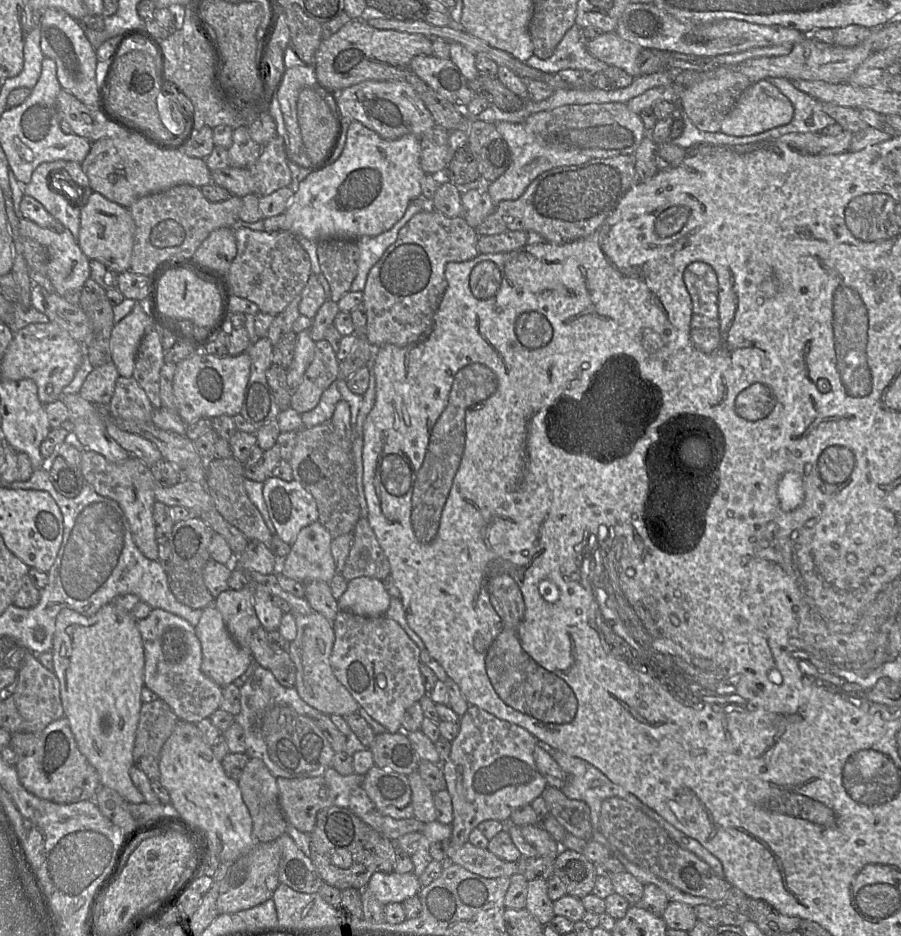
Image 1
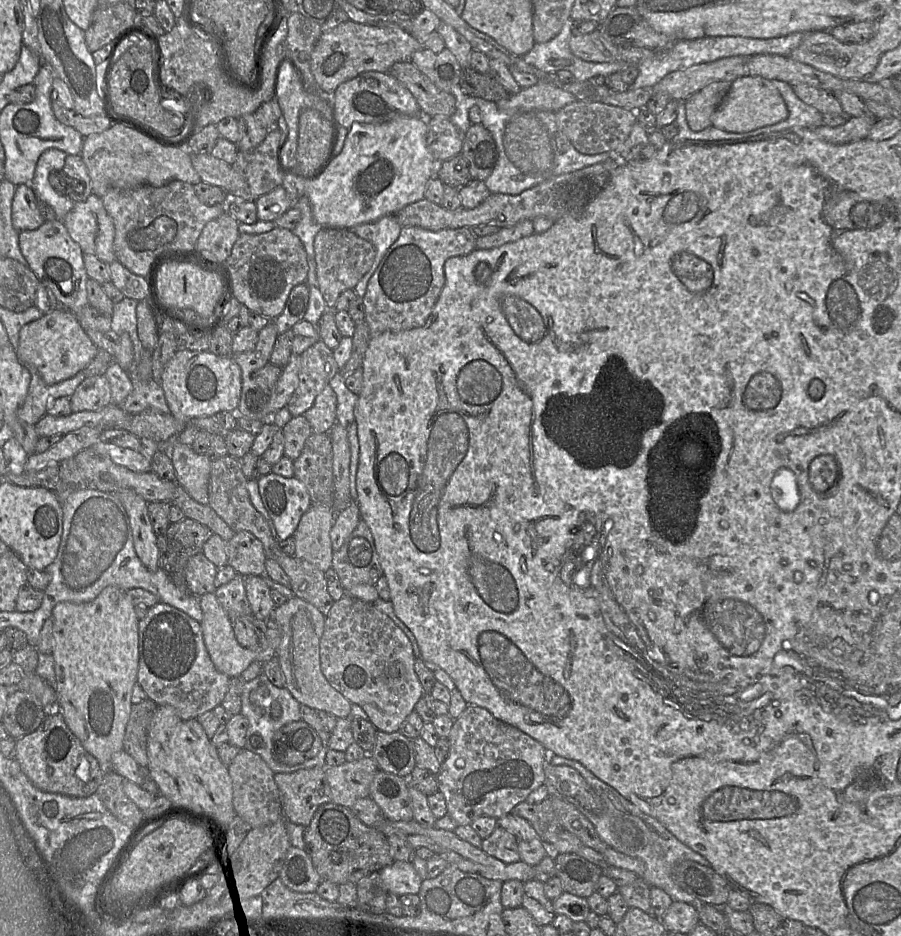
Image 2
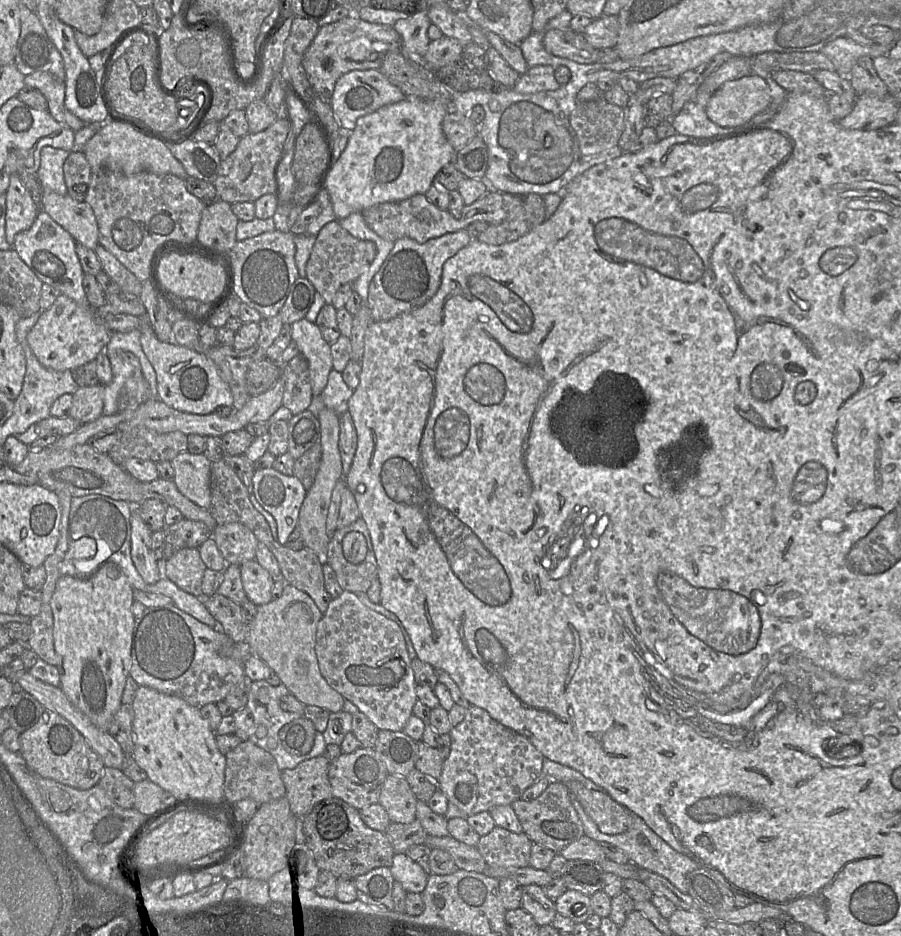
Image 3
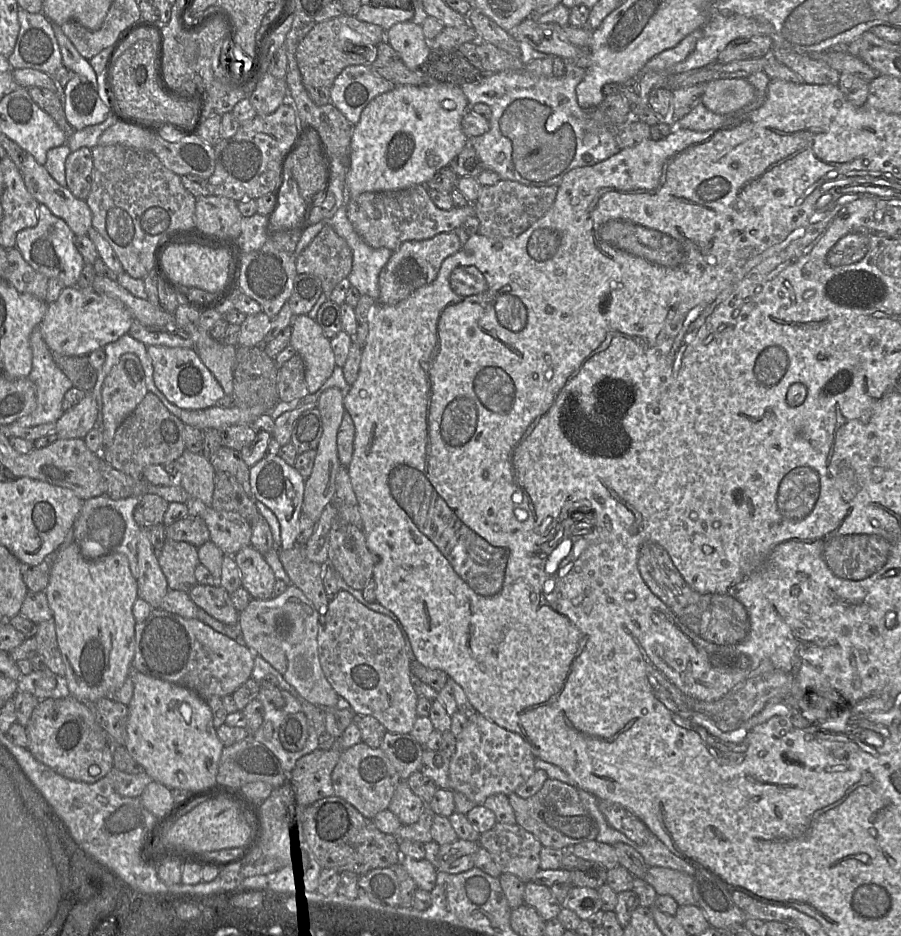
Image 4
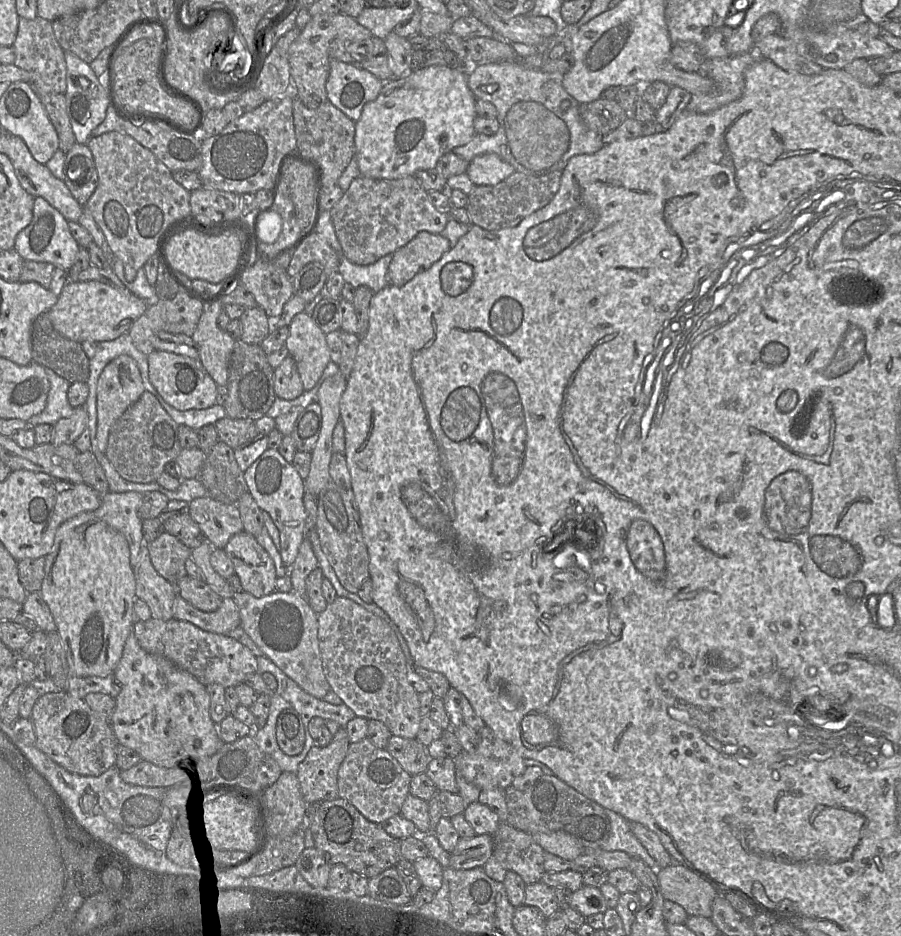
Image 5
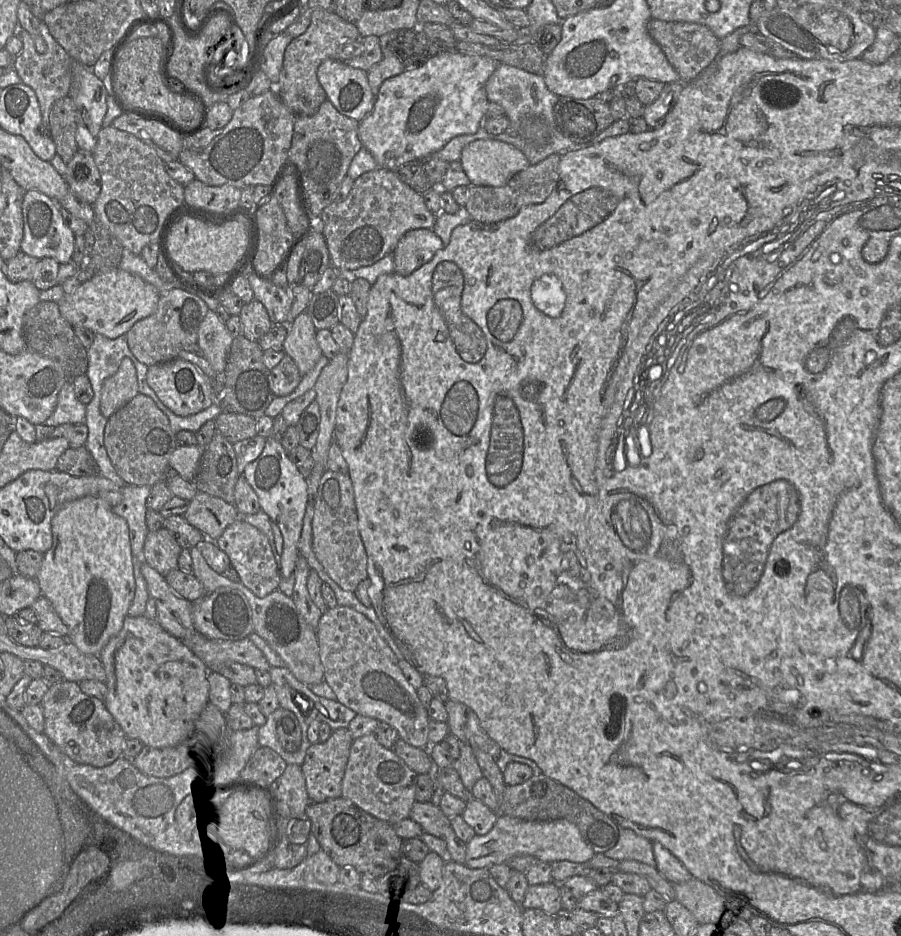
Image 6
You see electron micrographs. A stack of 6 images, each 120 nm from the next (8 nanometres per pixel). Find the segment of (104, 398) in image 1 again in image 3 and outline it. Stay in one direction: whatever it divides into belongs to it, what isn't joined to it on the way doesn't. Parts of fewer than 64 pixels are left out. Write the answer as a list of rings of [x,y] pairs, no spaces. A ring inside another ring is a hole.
[[[104,385],[79,387],[73,394],[69,417],[80,424],[89,423],[102,415],[104,406]]]

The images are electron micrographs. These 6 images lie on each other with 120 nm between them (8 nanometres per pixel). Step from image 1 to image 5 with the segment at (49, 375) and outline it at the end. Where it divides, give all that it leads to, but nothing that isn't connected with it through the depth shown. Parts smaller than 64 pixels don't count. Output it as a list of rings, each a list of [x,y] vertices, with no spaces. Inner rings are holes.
[[[68,281],[68,283],[64,286],[61,294],[58,297],[56,304],[47,312],[48,316],[52,322],[53,327],[65,338],[70,340],[82,343],[85,340],[94,341],[94,342],[103,342],[103,341],[111,341],[118,338],[120,335],[124,333],[128,333],[132,323],[136,321],[141,315],[145,313],[148,308],[148,303],[144,299],[139,298],[138,296],[131,293],[129,290],[118,290],[108,284],[99,282],[99,281]]]

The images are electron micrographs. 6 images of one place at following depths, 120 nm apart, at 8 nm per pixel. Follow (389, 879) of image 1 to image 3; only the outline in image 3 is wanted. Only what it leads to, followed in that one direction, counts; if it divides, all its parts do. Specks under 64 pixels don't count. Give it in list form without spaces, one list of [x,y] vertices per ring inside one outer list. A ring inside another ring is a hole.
[[[396,853],[390,867],[394,879],[400,882],[407,892],[421,893],[426,887],[428,875],[417,861],[405,853]]]

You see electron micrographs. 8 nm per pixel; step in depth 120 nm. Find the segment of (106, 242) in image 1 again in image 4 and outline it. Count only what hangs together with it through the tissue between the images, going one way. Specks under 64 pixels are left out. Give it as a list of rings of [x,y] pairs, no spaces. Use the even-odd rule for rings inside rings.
[[[25,153],[22,176],[28,191],[40,204],[44,204],[55,216],[63,219],[75,235],[88,235],[92,227],[92,212],[85,200],[75,197],[67,187],[61,186],[45,166],[39,164],[29,153]]]

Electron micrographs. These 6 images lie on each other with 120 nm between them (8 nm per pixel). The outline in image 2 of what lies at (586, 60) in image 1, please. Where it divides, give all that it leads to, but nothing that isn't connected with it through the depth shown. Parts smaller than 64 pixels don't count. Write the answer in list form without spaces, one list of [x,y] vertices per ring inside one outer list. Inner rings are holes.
[[[571,18],[566,20],[560,33],[552,40],[535,43],[533,48],[522,56],[524,61],[548,73],[567,70],[573,74],[576,81],[590,80],[598,75],[607,77],[615,72],[624,71],[630,65],[623,61],[587,62],[576,57],[569,47],[569,41],[573,35],[573,22]]]

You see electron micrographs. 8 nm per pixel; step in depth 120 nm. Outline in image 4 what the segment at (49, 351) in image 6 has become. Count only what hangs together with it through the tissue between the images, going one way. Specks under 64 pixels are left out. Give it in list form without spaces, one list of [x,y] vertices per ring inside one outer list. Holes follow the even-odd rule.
[[[51,352],[57,367],[71,380],[74,387],[91,391],[97,381],[97,370],[90,364],[88,356],[68,356]]]

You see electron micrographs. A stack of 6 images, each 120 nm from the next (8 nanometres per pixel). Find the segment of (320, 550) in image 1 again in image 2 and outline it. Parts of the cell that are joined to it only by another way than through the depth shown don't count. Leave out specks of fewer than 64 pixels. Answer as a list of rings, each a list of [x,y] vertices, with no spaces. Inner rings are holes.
[[[311,505],[294,532],[294,556],[312,563],[323,572],[330,569],[334,553],[330,530],[335,516],[330,507]]]

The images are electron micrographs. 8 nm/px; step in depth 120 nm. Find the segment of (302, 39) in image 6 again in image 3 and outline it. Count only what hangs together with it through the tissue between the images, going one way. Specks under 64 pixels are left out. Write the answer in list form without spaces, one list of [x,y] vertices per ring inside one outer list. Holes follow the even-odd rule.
[[[354,13],[331,24],[319,27],[304,53],[302,65],[316,93],[330,102],[336,81],[353,70],[379,69],[388,53],[400,52],[402,40],[393,26],[370,23]]]

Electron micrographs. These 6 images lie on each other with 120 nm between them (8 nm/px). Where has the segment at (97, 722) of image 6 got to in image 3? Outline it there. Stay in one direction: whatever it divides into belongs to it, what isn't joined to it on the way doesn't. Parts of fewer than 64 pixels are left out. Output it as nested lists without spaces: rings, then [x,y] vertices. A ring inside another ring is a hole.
[[[45,710],[34,726],[20,734],[20,744],[20,754],[28,767],[44,778],[88,790],[97,785],[103,775],[105,765],[102,758],[78,730],[56,712]]]

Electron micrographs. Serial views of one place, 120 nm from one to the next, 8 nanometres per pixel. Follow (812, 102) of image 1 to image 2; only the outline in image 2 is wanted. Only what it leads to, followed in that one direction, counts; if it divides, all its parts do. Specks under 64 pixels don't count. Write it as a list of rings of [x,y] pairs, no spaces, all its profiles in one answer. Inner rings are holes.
[[[771,80],[771,82],[785,101],[788,108],[788,117],[776,124],[750,131],[751,136],[781,132],[792,128],[815,129],[822,126],[823,115],[814,107],[801,101],[790,84],[780,80]]]

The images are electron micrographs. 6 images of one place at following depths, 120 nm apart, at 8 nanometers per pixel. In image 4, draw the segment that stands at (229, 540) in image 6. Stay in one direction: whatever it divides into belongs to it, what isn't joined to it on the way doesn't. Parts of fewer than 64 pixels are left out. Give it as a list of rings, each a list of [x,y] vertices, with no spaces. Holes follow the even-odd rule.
[[[251,545],[233,556],[240,572],[242,587],[255,600],[272,598],[276,578],[265,557]]]

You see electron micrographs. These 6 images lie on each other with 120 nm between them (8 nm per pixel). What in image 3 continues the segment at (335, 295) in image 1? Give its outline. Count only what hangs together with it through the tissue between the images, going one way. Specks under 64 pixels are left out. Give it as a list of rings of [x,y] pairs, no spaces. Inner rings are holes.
[[[338,220],[324,225],[316,236],[316,241],[306,264],[306,278],[327,304],[332,304],[337,290],[343,284],[352,284],[366,272],[376,257],[375,243],[360,240],[345,230]]]

